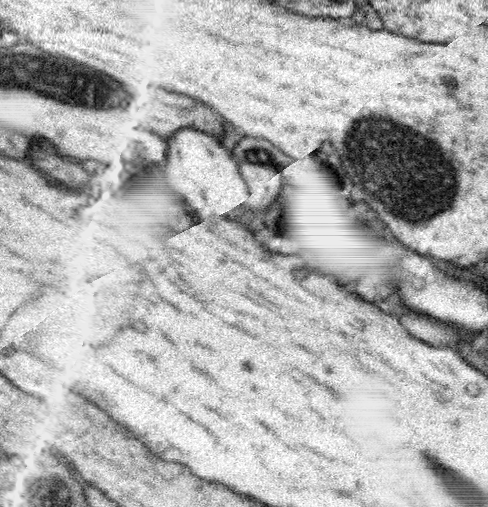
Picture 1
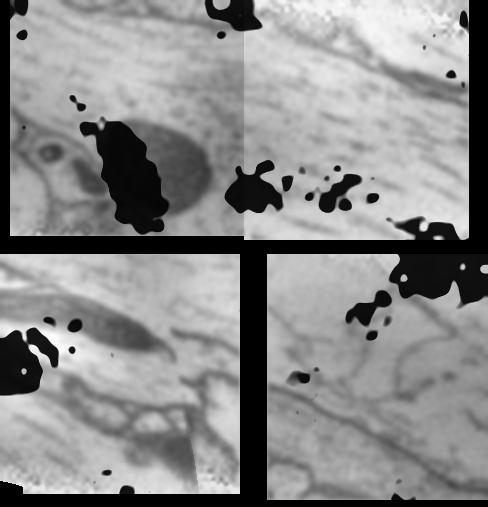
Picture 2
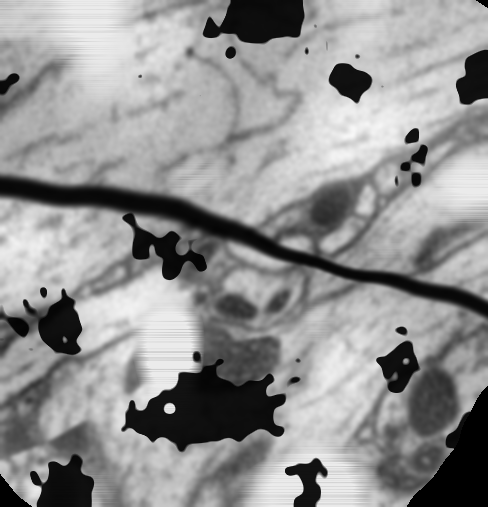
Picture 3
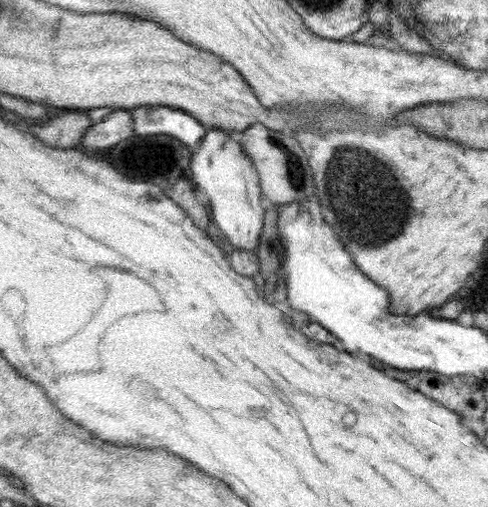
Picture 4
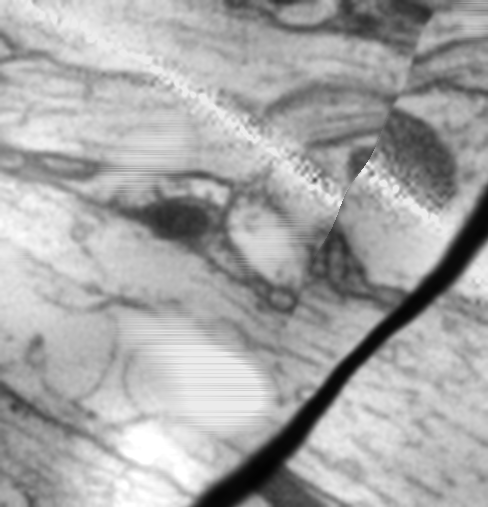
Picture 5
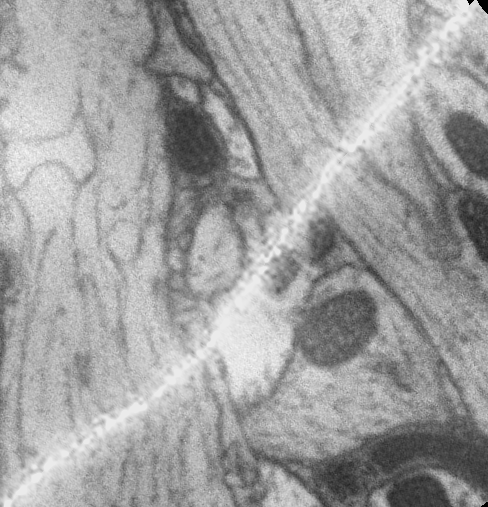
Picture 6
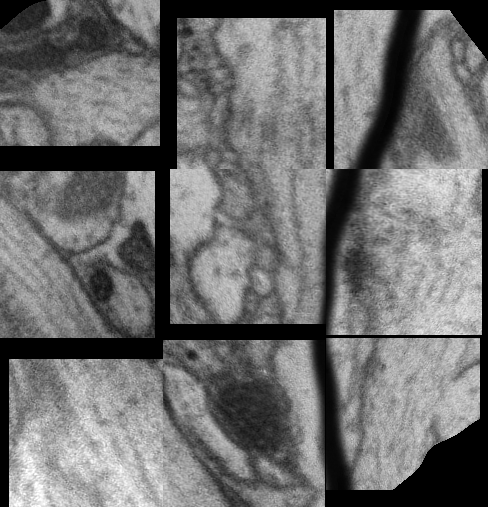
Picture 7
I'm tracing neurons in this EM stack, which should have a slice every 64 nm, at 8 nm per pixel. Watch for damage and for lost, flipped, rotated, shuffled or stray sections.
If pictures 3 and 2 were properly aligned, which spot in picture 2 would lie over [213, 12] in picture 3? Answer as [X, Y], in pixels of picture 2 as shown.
[349, 401]

